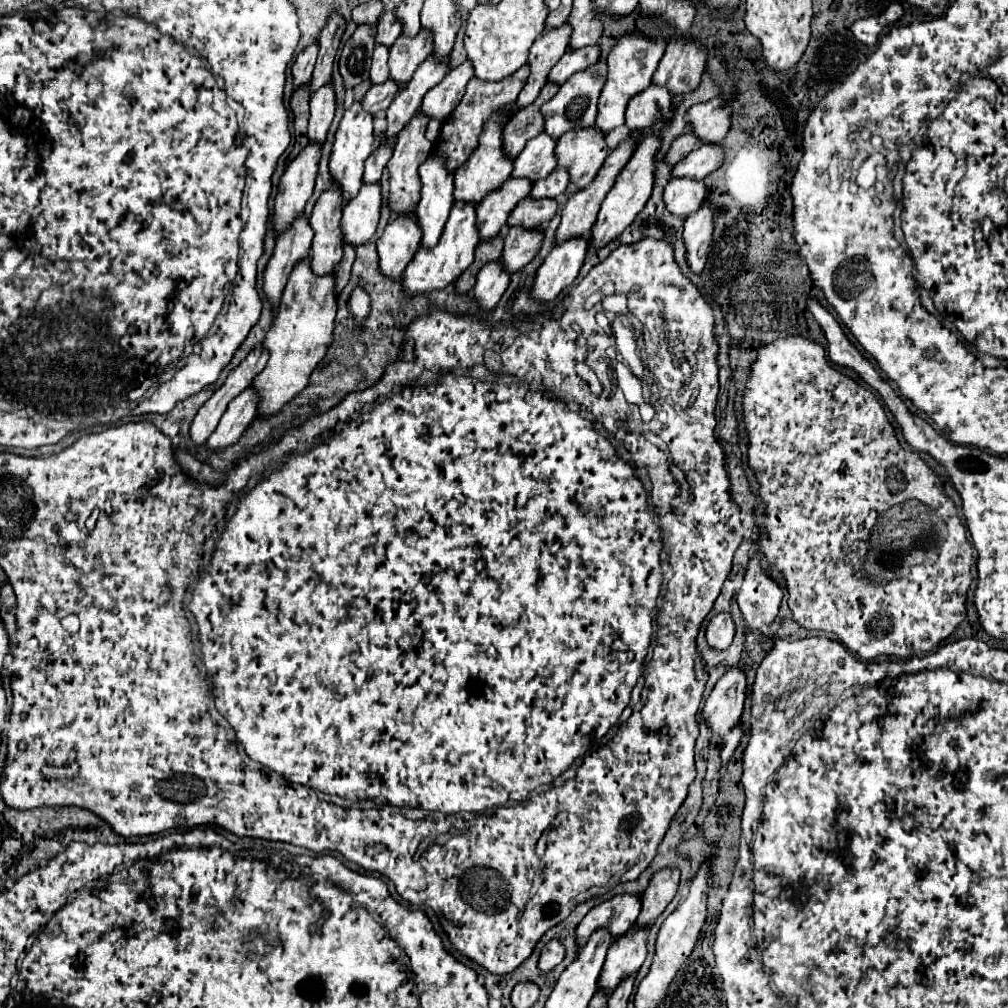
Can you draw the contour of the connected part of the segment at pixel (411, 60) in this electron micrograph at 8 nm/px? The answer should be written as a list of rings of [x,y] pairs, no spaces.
[[[421,30],[417,38],[399,36],[395,46],[391,46],[391,56],[389,56],[391,80],[397,86],[409,82],[419,64],[423,64],[429,54],[431,54],[431,42],[427,42],[427,30]]]

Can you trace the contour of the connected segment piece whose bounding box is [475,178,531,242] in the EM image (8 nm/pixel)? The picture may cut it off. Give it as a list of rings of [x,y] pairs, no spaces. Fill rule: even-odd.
[[[509,178],[499,190],[491,192],[483,202],[477,204],[477,230],[481,242],[495,238],[505,226],[515,206],[525,200],[531,192],[531,182],[525,178]]]

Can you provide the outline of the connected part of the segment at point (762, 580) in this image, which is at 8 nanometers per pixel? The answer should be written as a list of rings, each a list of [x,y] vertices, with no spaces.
[[[751,558],[737,598],[747,628],[761,630],[761,626],[773,624],[781,598],[779,586],[761,568],[759,558]]]

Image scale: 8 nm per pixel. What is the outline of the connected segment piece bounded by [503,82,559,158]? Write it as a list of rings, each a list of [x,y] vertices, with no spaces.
[[[547,82],[543,86],[543,90],[539,92],[537,100],[527,108],[517,110],[515,116],[505,124],[505,128],[503,128],[503,150],[505,150],[507,158],[517,158],[517,154],[521,154],[521,150],[525,148],[527,140],[531,140],[543,132],[543,116],[541,116],[539,108],[557,90],[559,90],[557,86],[551,86],[551,82]]]

